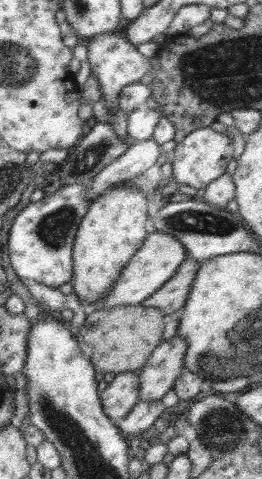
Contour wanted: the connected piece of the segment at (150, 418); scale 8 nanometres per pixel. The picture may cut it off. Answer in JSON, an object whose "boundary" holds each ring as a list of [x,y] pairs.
{"boundary":[[[161,399],[138,401],[136,406],[128,412],[128,416],[124,416],[124,418],[118,420],[112,419],[112,421],[114,421],[116,427],[122,431],[122,435],[128,438],[130,434],[141,433],[150,428],[166,410]]]}

